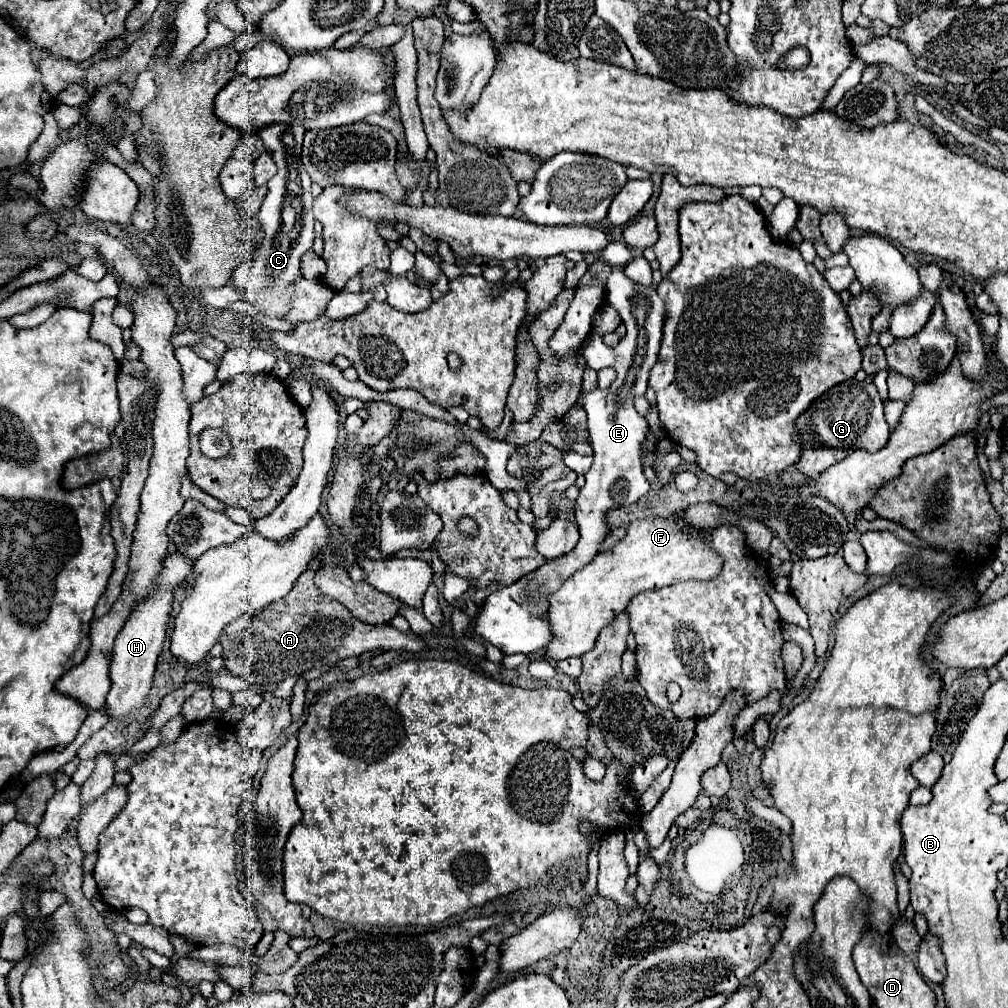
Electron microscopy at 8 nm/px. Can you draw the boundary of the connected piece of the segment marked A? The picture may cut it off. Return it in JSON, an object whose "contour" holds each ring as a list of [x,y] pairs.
{"contour":[[[306,569],[284,599],[270,603],[256,615],[238,617],[222,631],[218,641],[224,647],[222,659],[230,673],[242,675],[242,679],[254,687],[264,683],[278,683],[286,677],[302,675],[316,665],[332,665],[340,659],[358,657],[372,649],[420,651],[426,645],[426,637],[404,635],[388,623],[366,625],[358,621],[342,603],[322,595],[312,579],[314,569]]]}

